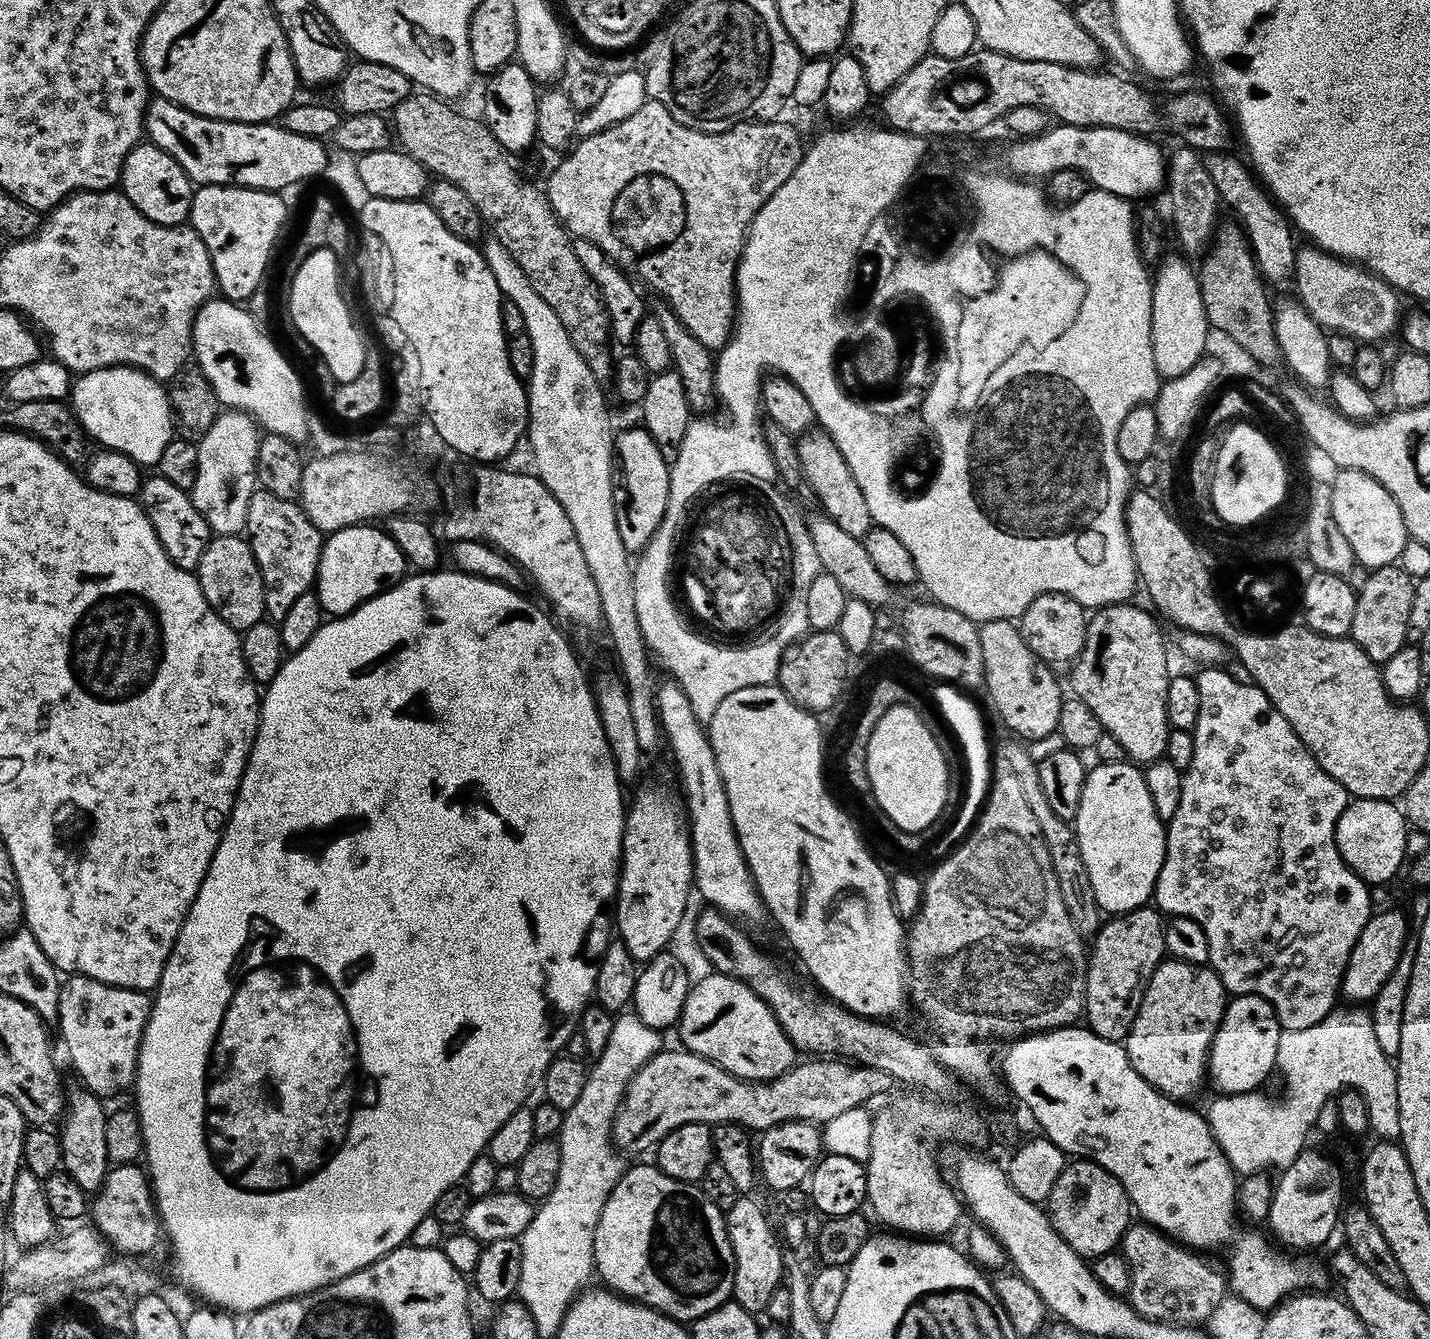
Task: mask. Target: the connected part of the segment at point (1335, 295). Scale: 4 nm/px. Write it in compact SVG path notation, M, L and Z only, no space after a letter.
M1315 246L1307 247L1296 253L1294 292L1323 329L1352 336L1357 342L1377 342L1397 331L1402 319L1401 297L1392 285L1359 263L1341 260Z

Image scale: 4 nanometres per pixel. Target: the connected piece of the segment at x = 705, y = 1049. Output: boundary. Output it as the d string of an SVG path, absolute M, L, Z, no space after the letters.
M715 970L709 973L688 989L678 1021L680 1040L684 1043L681 1045L689 1052L713 1060L739 1080L773 1080L793 1067L798 1060L798 1050L782 1030L770 1006L738 978Z

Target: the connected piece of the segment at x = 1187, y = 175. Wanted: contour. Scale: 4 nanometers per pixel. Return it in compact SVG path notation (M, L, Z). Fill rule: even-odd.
M1179 146L1166 160L1166 193L1168 192L1168 204L1172 207L1172 224L1176 227L1176 240L1180 243L1179 251L1185 257L1196 258L1203 257L1208 250L1208 245L1212 243L1212 234L1216 231L1218 217L1216 211L1222 208L1221 199L1218 190L1215 189L1214 181L1206 172L1206 166L1201 153L1197 149L1187 146Z

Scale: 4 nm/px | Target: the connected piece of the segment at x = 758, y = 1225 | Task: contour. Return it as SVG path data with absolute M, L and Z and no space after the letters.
M748 1194L741 1195L734 1202L734 1206L730 1206L730 1210L724 1213L724 1221L726 1222L726 1234L730 1234L730 1246L734 1250L734 1286L732 1287L731 1299L735 1303L741 1304L747 1312L760 1314L765 1311L770 1302L770 1298L774 1295L774 1290L778 1290L786 1280L786 1259L784 1260L784 1252L780 1249L782 1245L781 1237L772 1229L770 1221L764 1217L764 1208L753 1197Z

